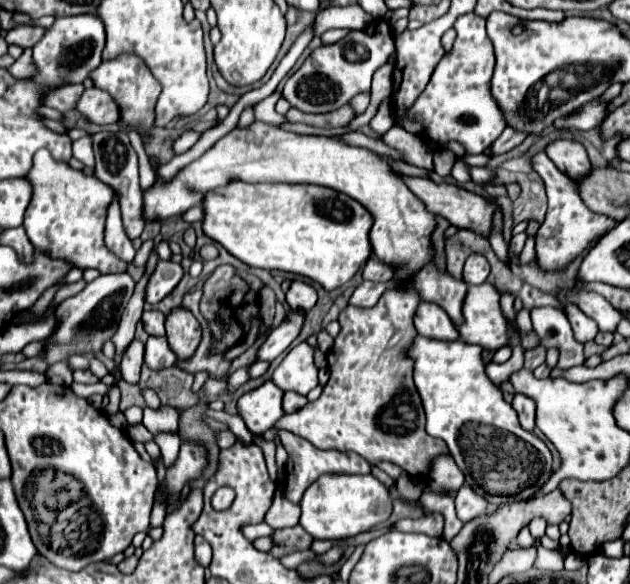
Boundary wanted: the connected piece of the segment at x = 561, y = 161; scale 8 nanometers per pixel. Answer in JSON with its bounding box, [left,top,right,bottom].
[546,140,592,180]

